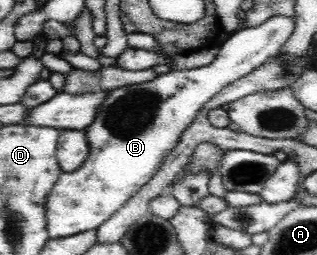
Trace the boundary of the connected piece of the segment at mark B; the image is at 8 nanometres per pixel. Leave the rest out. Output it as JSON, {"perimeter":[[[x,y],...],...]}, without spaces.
{"perimeter":[[[273,16],[256,28],[247,28],[233,33],[227,41],[218,45],[220,49],[211,65],[207,64],[191,70],[171,69],[167,73],[158,74],[151,82],[119,86],[109,91],[101,102],[93,122],[83,130],[89,145],[87,159],[77,170],[69,173],[61,172],[47,195],[45,206],[48,236],[51,239],[60,239],[99,228],[129,198],[137,194],[139,188],[143,188],[157,174],[165,158],[179,144],[183,130],[193,124],[195,116],[201,112],[201,108],[208,101],[211,101],[211,98],[280,52],[293,34],[295,22],[297,22],[295,16]]]}

